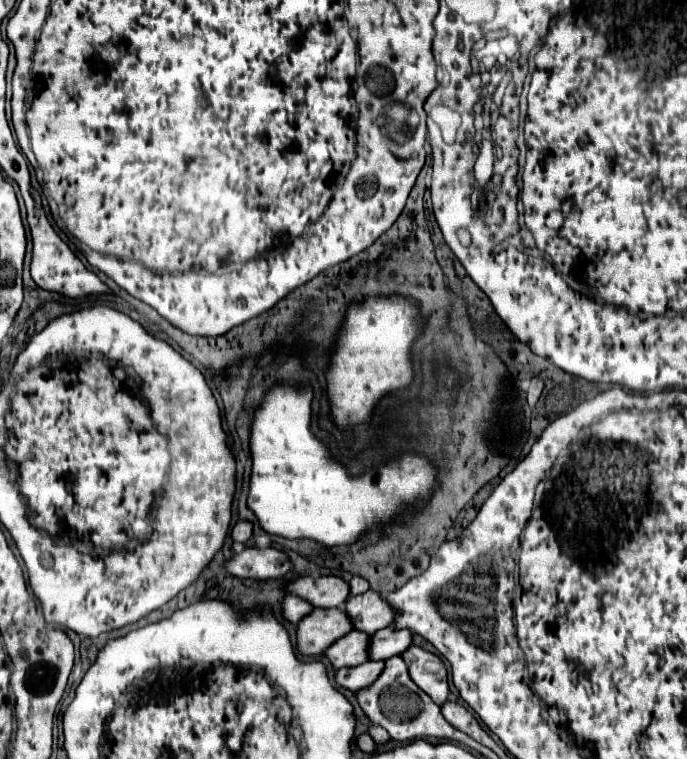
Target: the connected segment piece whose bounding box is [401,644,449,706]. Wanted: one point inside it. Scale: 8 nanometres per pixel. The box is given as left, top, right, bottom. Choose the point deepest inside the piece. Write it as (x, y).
(427, 671)

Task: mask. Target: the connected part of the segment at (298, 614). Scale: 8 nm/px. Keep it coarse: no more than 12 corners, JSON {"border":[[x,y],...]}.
{"border":[[287,594],[281,616],[297,624],[313,606],[299,596]]}

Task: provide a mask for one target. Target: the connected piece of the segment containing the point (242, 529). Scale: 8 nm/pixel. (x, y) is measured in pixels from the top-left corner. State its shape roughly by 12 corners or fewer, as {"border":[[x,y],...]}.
{"border":[[239,520],[231,530],[233,542],[247,542],[251,522]]}

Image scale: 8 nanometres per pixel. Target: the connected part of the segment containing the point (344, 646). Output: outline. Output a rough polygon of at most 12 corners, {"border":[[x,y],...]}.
{"border":[[351,630],[323,654],[335,670],[367,660],[369,634]]}

